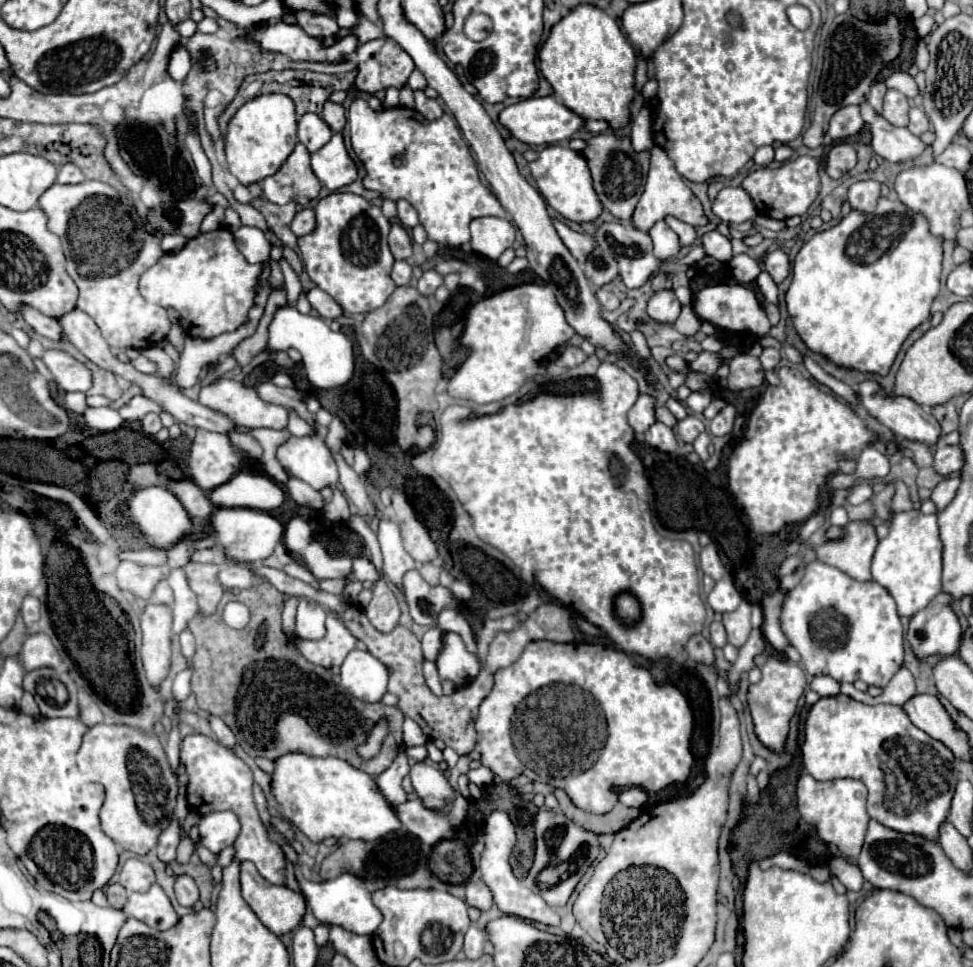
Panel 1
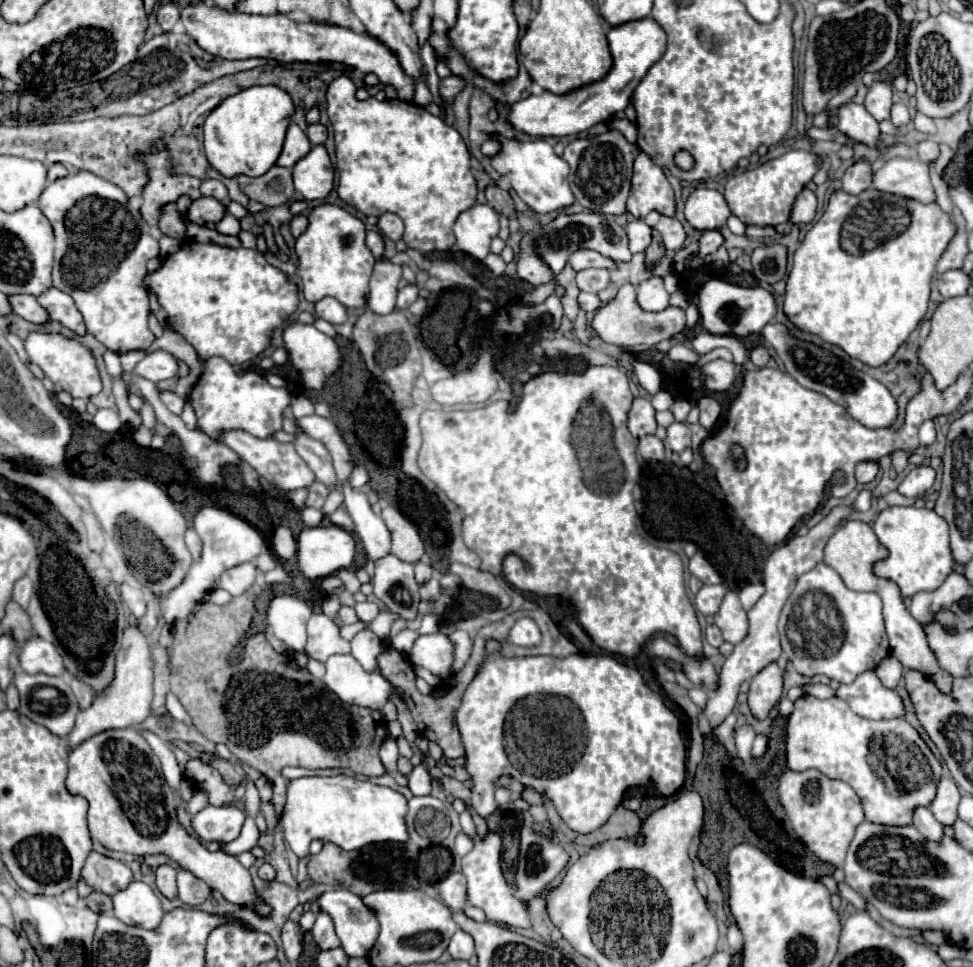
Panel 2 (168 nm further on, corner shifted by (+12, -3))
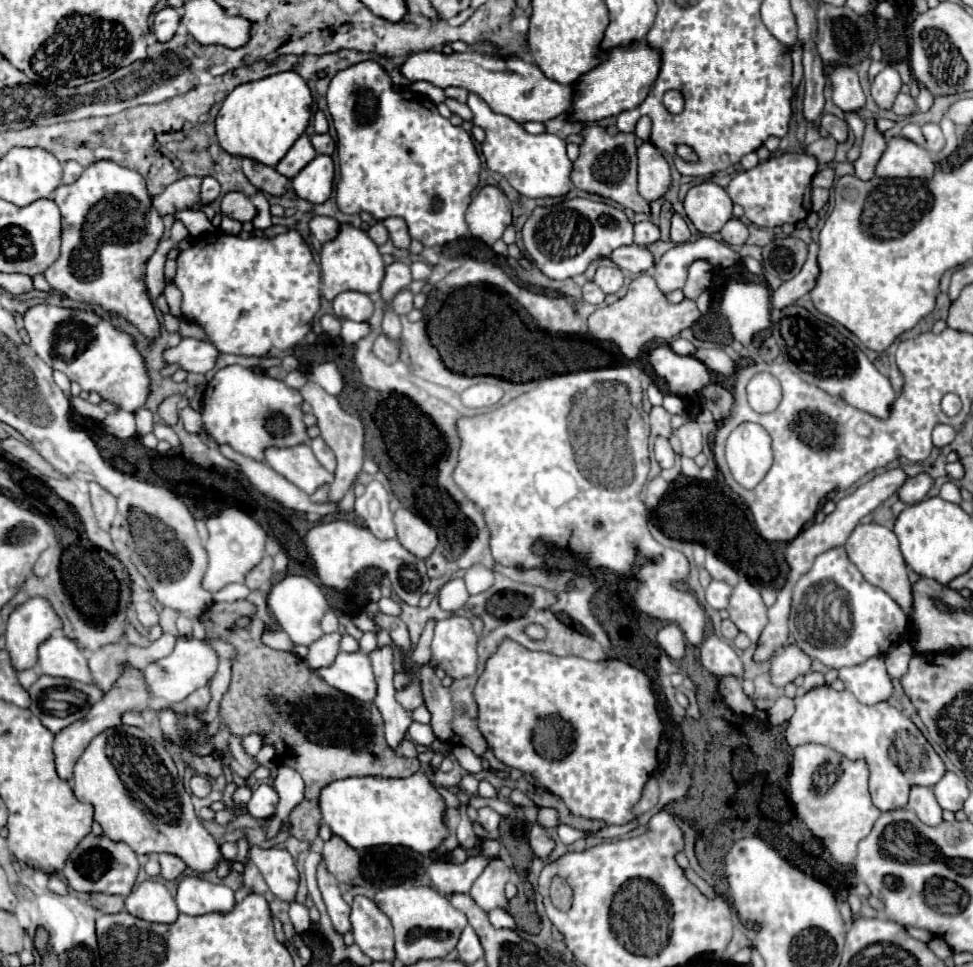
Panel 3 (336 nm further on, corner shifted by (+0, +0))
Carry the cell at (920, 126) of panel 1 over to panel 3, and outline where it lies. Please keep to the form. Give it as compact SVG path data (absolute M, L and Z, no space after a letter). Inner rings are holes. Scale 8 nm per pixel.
M898 93L896 101L894 101L894 105L892 105L892 111L894 111L896 115L900 115L900 117L908 117L908 115L912 115L912 113L916 111L916 103L914 103L914 99L912 99L910 95Z

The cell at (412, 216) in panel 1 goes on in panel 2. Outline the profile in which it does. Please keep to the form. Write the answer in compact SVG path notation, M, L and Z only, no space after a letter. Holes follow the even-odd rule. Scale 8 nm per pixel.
M386 212L380 216L378 220L378 228L380 232L386 236L386 238L392 238L394 242L402 238L402 232L404 232L404 222L398 214L392 214L392 212Z

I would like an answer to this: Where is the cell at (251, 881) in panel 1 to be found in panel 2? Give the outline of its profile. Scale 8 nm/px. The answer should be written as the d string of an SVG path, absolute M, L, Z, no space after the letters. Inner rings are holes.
M106 730L72 748L68 756L66 788L90 802L90 834L108 850L128 852L134 856L166 852L166 856L178 862L182 870L190 870L194 876L202 878L228 902L252 908L262 918L272 914L272 906L256 892L250 872L236 856L222 850L210 852L180 826L176 818L176 798L162 778L160 760L138 730Z

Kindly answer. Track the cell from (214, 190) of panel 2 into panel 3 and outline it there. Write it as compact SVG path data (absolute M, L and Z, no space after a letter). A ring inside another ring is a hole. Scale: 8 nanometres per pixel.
M204 177L200 185L200 203L208 205L220 195L220 183L214 177Z

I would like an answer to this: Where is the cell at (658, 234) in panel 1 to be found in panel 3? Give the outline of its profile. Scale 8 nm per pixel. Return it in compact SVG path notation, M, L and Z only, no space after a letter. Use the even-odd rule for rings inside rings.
M650 221L634 223L634 243L636 245L646 247L646 245L658 241L658 239L660 239L660 231L658 231L658 227L654 223L650 223Z

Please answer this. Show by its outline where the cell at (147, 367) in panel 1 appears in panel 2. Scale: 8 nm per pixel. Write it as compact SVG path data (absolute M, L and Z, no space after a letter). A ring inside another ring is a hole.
M156 350L152 354L146 354L146 358L136 364L134 374L152 382L162 382L178 374L178 362L172 354L164 350Z

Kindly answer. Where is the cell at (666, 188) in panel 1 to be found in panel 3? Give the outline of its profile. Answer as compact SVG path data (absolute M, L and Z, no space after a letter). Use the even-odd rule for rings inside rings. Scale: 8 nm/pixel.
M646 141L638 149L638 191L646 201L660 199L670 187L670 167L662 153Z

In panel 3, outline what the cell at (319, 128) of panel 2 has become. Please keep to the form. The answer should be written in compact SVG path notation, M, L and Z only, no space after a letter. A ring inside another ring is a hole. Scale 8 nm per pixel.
M326 133L326 135L312 135L310 137L310 143L312 143L312 147L316 149L316 153L318 155L332 155L334 153L334 141L332 141L332 137Z

